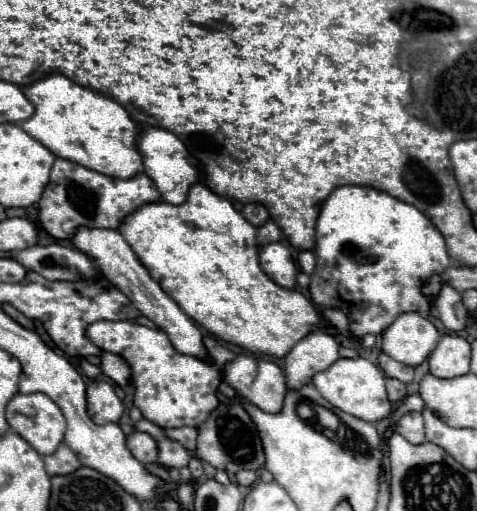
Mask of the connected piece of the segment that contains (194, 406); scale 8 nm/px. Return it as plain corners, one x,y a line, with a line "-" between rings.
137,316
135,320
121,320
121,322
93,322
87,328
89,340
99,346
101,350
119,354
127,360
133,374
135,396
133,404
141,410
143,418
149,422
167,428
181,428
181,426
199,426
207,416
219,406
217,388
223,380
221,366
227,360
233,360
235,354
221,346
215,338
205,336
203,346
207,348
207,360
199,360
197,356
179,354
167,334
159,330
149,318

